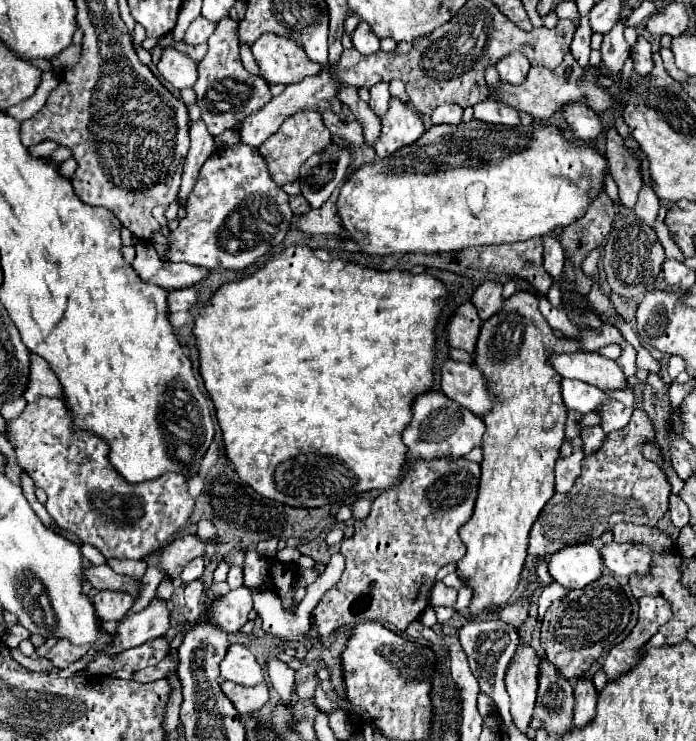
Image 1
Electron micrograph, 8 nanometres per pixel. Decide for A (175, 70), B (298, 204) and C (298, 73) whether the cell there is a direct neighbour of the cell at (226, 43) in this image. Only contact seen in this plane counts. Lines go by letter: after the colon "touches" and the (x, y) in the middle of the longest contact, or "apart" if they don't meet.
A: touches (196, 75)
B: apart
C: touches (265, 80)

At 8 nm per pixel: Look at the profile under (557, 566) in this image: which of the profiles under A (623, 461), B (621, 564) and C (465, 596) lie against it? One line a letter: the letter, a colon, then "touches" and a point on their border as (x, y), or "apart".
A: touches (563, 549)
B: touches (602, 558)
C: apart

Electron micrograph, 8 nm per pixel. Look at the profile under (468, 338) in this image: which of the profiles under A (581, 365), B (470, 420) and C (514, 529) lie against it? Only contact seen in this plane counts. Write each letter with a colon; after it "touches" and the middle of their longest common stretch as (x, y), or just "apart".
A: apart
B: apart
C: touches (478, 337)

